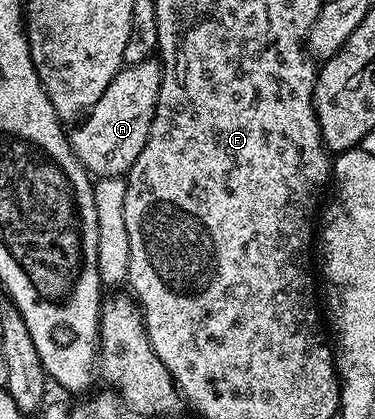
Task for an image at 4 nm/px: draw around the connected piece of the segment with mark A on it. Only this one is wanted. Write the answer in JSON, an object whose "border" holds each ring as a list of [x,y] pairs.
{"border":[[[156,58],[125,64],[110,86],[106,86],[106,94],[102,94],[92,111],[87,113],[83,121],[84,129],[72,140],[72,149],[93,177],[123,177],[132,169],[138,154],[142,154],[142,146],[146,146],[146,138],[154,122],[159,89],[160,61]]]}

